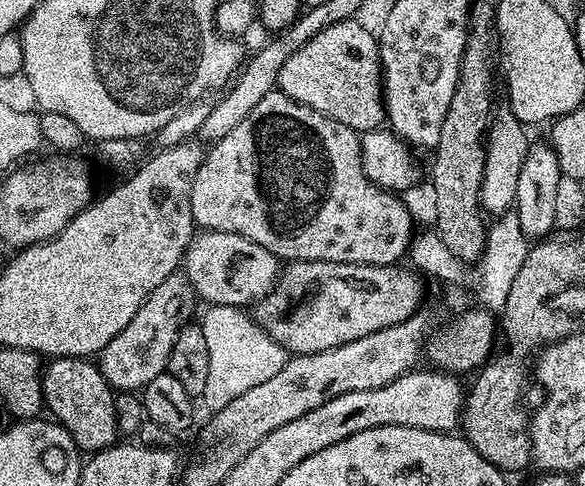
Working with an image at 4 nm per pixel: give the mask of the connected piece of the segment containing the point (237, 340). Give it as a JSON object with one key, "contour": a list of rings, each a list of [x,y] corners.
{"contour":[[[209,305],[206,313],[199,318],[203,339],[207,339],[207,387],[203,387],[200,400],[209,411],[227,407],[231,399],[243,395],[243,391],[272,379],[278,371],[283,371],[287,360],[287,350],[244,308],[236,305]]]}

